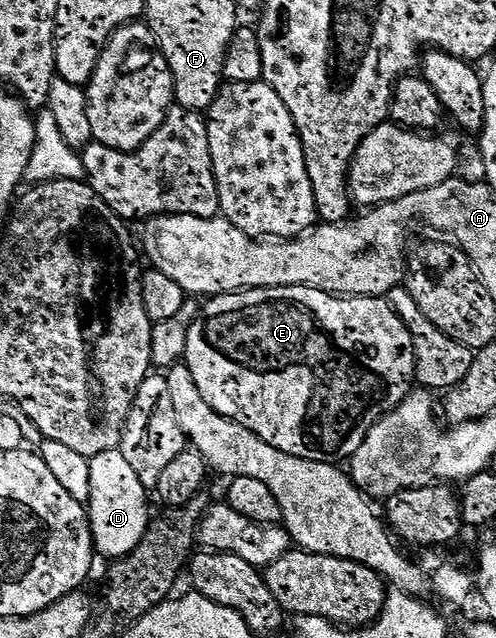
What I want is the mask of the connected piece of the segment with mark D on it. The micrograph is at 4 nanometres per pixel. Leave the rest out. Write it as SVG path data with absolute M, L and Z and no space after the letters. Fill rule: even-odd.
M118 448L103 450L100 454L91 454L89 458L89 480L91 481L91 499L89 517L91 536L95 540L95 549L107 560L115 560L134 548L143 529L149 521L147 510L147 490L142 478L133 472L129 460Z

